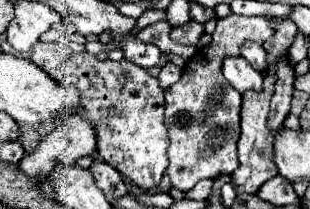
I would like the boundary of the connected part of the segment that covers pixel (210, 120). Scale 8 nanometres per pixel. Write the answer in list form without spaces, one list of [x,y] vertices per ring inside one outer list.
[[[237,16],[217,20],[213,40],[199,48],[197,54],[185,64],[179,82],[165,94],[165,126],[169,128],[170,147],[167,154],[169,166],[166,173],[173,187],[187,192],[203,178],[217,178],[231,174],[237,168],[237,134],[239,134],[239,110],[241,94],[229,86],[221,74],[221,62],[225,56],[239,56],[241,42],[255,40],[265,42],[273,34],[273,18],[269,16]]]

